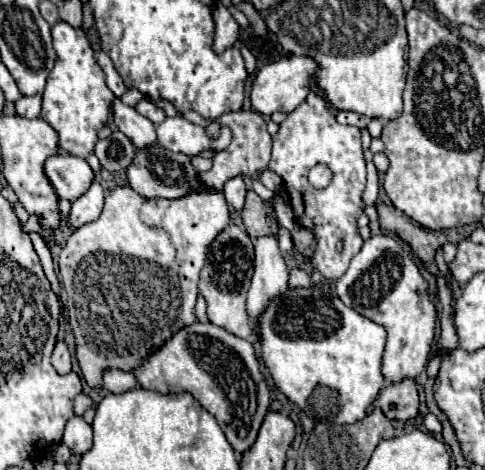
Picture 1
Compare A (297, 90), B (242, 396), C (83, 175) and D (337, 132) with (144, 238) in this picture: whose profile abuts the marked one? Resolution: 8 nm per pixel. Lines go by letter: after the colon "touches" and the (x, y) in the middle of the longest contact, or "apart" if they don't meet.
A: touches (259, 112)
B: touches (163, 345)
C: apart
D: touches (270, 152)

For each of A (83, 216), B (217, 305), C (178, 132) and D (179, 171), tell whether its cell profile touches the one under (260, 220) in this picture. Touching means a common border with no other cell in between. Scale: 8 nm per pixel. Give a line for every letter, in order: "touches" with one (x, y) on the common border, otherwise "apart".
A: apart
B: touches (248, 235)
C: apart
D: apart

